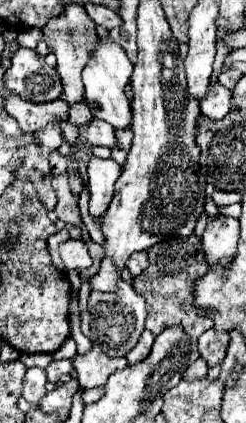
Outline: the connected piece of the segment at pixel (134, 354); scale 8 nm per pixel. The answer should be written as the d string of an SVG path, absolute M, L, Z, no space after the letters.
M146 329L146 331L140 335L140 341L136 343L136 347L126 355L128 363L134 365L134 363L140 363L142 359L146 359L148 353L150 353L150 349L152 349L152 343L154 343L154 335Z

